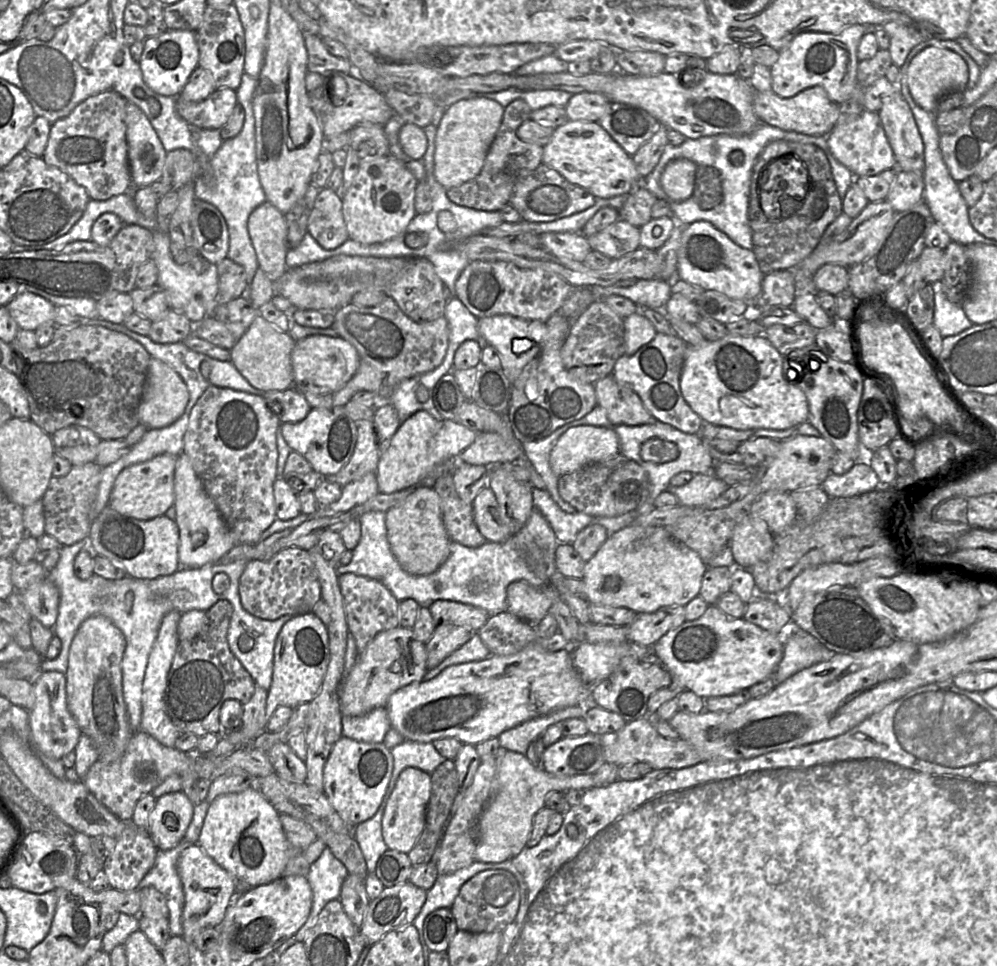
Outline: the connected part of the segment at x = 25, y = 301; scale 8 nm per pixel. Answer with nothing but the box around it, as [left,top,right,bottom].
[6,292,56,331]

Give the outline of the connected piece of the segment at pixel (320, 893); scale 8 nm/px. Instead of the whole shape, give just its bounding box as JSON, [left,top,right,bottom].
[294,847,348,942]

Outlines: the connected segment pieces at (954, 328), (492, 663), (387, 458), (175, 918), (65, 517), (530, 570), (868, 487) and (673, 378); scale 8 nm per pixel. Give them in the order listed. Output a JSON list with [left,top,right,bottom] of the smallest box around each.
[[931,281,973,338],[385,613,593,746],[376,410,480,494],[137,841,193,936],[42,462,103,546],[336,511,559,615],[821,443,880,498],[612,333,703,434]]

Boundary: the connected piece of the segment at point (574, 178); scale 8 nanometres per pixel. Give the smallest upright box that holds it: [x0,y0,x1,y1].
[542,120,640,199]

